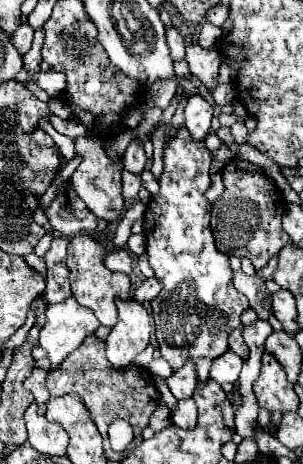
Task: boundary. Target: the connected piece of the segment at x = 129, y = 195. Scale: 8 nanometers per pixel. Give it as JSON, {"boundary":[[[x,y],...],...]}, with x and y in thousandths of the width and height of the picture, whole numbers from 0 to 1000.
{"boundary":[[[406,371],[406,427],[419,435],[452,422],[459,405],[465,405],[465,384],[439,379],[432,371]]]}

